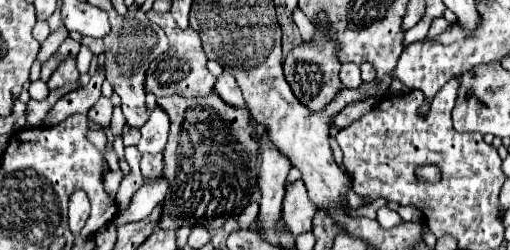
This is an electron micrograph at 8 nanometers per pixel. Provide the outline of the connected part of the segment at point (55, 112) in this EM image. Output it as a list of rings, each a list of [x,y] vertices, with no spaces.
[[[95,73],[90,78],[90,85],[70,91],[66,95],[62,95],[56,105],[50,109],[50,125],[62,123],[66,117],[82,113],[86,115],[90,111],[90,107],[98,101],[101,96],[101,87],[105,80],[105,76],[100,73]]]

